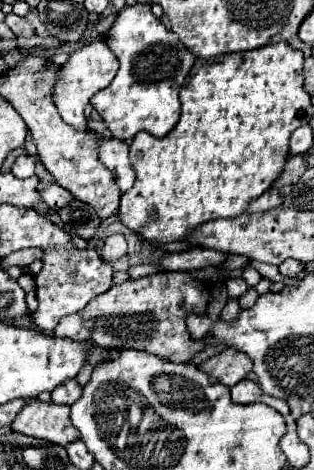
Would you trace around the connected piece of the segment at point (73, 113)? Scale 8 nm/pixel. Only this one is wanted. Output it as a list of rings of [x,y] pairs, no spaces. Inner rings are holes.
[[[102,38],[92,40],[90,44],[72,52],[68,56],[66,64],[62,64],[62,68],[56,76],[56,82],[54,82],[54,90],[52,90],[54,104],[56,104],[62,120],[76,130],[88,130],[84,108],[98,90],[104,90],[112,82],[116,72],[118,72],[118,60],[116,60],[114,52],[104,44]]]

